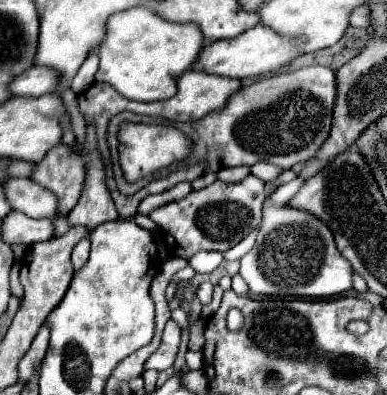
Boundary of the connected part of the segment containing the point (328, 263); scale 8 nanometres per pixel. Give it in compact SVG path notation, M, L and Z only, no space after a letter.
M269 200L263 206L263 220L261 230L257 234L257 242L251 248L251 252L241 258L241 270L239 270L249 290L257 296L299 296L299 298L337 296L351 288L351 272L353 272L351 264L335 248L333 234L321 220L317 220L307 212L293 210L287 206L275 208L269 204Z

